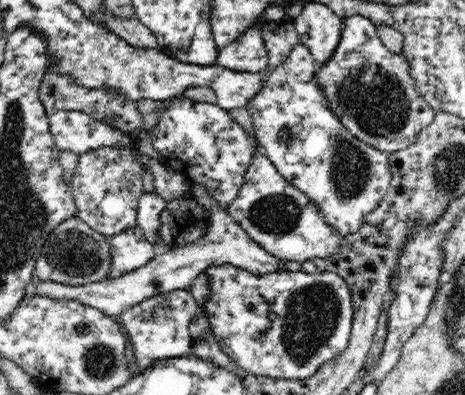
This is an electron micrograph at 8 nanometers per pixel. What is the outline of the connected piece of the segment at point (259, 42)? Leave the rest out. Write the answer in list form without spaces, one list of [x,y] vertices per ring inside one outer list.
[[[255,25],[246,28],[234,42],[219,50],[217,64],[234,72],[264,72],[268,64],[261,29]]]

